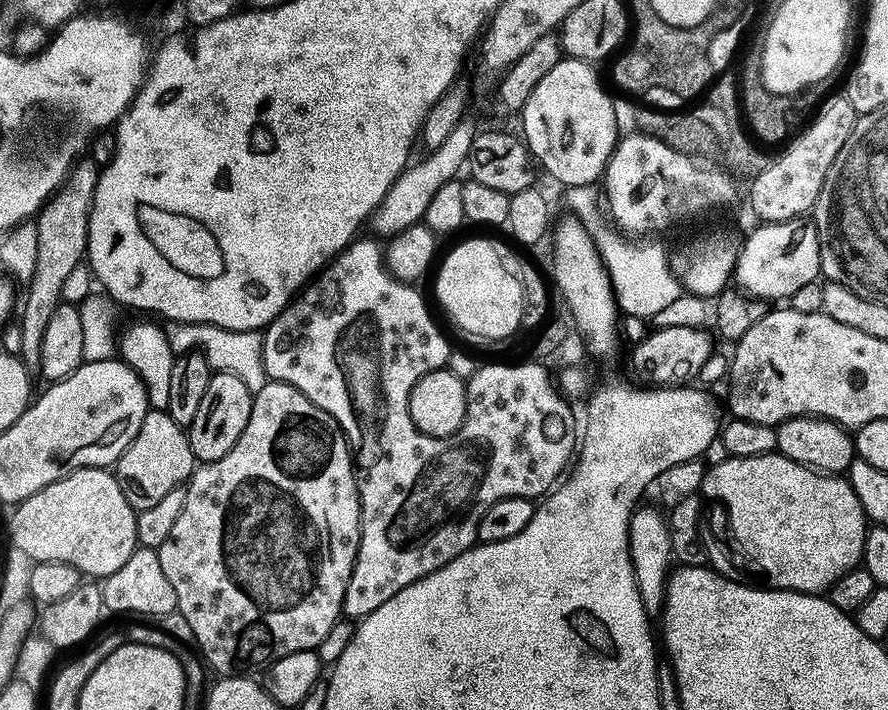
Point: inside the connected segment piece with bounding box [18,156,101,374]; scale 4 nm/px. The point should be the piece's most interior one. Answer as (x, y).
(62, 228)

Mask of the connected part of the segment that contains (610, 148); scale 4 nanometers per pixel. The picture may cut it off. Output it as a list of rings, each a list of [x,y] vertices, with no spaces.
[[[562,59],[530,94],[522,111],[522,136],[533,161],[564,188],[599,185],[622,139],[616,108],[592,68],[586,60]]]

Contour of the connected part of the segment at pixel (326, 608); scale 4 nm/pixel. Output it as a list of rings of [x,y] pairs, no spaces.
[[[269,382],[266,387],[259,389],[254,397],[249,425],[234,448],[220,461],[201,463],[192,473],[192,479],[187,485],[188,493],[182,518],[178,518],[170,534],[170,542],[158,549],[162,558],[162,570],[166,570],[166,578],[170,578],[170,583],[174,585],[174,594],[178,594],[179,615],[184,615],[185,622],[196,631],[195,647],[201,648],[199,651],[207,667],[211,671],[213,668],[220,678],[240,678],[251,673],[248,672],[251,668],[267,669],[282,658],[290,658],[290,654],[319,650],[322,642],[330,638],[334,626],[341,623],[344,616],[346,590],[352,581],[362,538],[358,469],[350,444],[348,448],[349,437],[340,429],[336,419],[326,414],[326,410],[314,406],[314,402],[307,400],[299,390],[289,384]]]

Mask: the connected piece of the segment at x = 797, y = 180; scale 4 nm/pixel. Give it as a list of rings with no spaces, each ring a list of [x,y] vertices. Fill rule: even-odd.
[[[844,94],[829,95],[815,116],[816,121],[813,124],[811,121],[783,149],[785,152],[773,159],[770,168],[751,181],[752,212],[760,219],[761,225],[785,224],[807,217],[815,209],[818,194],[822,194],[822,186],[826,182],[826,174],[830,174],[830,166],[834,166],[834,158],[838,158],[842,146],[850,142],[850,134],[854,134],[858,119],[854,102],[850,102]]]

